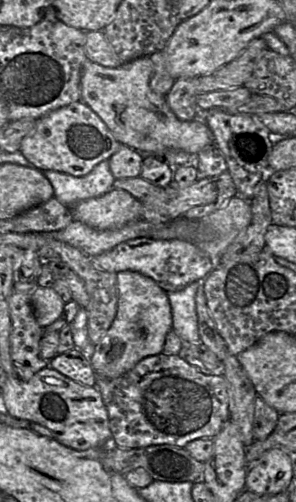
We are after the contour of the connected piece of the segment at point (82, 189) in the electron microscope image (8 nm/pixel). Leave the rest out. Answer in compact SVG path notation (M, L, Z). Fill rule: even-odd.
M109 160L102 161L89 174L80 177L54 170L43 172L53 186L54 196L70 206L108 193L113 190L116 180Z

